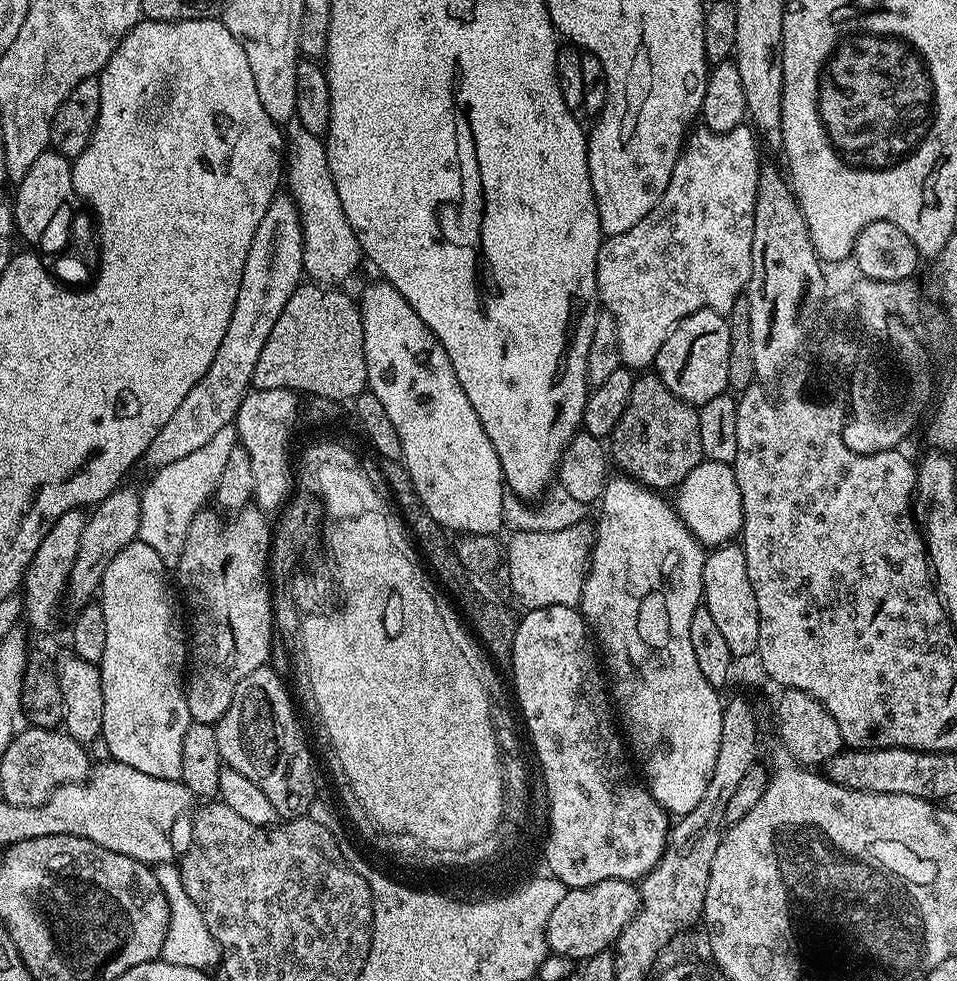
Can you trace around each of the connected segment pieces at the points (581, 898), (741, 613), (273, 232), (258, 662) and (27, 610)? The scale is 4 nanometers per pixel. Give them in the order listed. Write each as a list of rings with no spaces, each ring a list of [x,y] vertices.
[[[607,880],[585,888],[569,888],[562,902],[554,906],[554,914],[550,914],[544,936],[555,955],[583,962],[594,954],[609,951],[639,908],[640,890],[631,880]]]
[[[736,544],[719,545],[705,557],[703,588],[704,607],[713,615],[714,622],[725,637],[733,657],[751,657],[757,648],[760,619],[757,599],[754,598],[753,587],[750,586],[743,547]]]
[[[278,194],[266,206],[266,214],[262,214],[262,222],[258,230],[254,230],[254,242],[250,242],[250,254],[246,258],[246,266],[242,270],[242,282],[238,290],[238,298],[234,302],[234,314],[230,314],[230,326],[226,326],[226,335],[218,345],[218,354],[214,354],[214,362],[210,362],[210,370],[198,378],[198,386],[186,394],[182,406],[174,410],[170,422],[158,430],[158,438],[150,442],[150,446],[144,452],[143,463],[147,463],[152,470],[165,467],[168,463],[176,462],[199,450],[217,434],[222,426],[234,424],[238,414],[238,406],[242,406],[244,397],[252,388],[252,375],[254,366],[262,354],[262,346],[266,346],[266,338],[270,338],[270,330],[274,330],[274,322],[278,322],[278,314],[286,310],[286,302],[296,293],[296,289],[302,283],[304,271],[304,235],[300,225],[300,211],[291,195]]]
[[[245,506],[241,508],[239,512],[235,513],[235,515],[229,519],[232,521],[230,521],[225,528],[223,522],[220,521],[221,513],[219,511],[216,511],[217,513],[208,511],[209,510],[201,510],[190,524],[189,534],[185,540],[184,553],[181,554],[180,563],[174,568],[174,576],[178,581],[178,588],[182,596],[182,591],[184,591],[185,598],[192,603],[192,624],[190,620],[191,671],[189,671],[186,676],[186,687],[184,690],[186,694],[186,706],[190,710],[190,714],[195,723],[215,726],[219,724],[222,717],[226,714],[226,710],[234,698],[234,689],[238,686],[238,682],[242,682],[242,678],[246,678],[246,674],[250,674],[254,670],[258,670],[264,665],[267,665],[274,652],[274,645],[272,646],[272,632],[274,633],[274,592],[270,587],[270,553],[274,548],[274,528],[271,523],[268,525],[269,517],[255,506]]]
[[[80,510],[62,514],[62,518],[54,522],[46,538],[42,538],[42,546],[34,550],[34,558],[30,558],[30,566],[24,572],[22,585],[23,619],[26,624],[28,620],[29,629],[37,628],[38,631],[44,632],[55,622],[60,600],[62,604],[66,596],[70,566],[74,566],[74,558],[78,554],[78,538],[80,531],[84,529],[85,519],[85,513]]]

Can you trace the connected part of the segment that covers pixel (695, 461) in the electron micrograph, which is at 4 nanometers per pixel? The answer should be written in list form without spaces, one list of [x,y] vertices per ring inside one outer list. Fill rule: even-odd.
[[[655,374],[636,376],[630,402],[614,426],[610,443],[611,463],[621,464],[627,475],[653,490],[675,489],[705,459],[699,411],[678,398]]]

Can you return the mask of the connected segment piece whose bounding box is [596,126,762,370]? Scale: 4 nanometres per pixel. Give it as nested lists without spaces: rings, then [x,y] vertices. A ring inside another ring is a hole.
[[[748,126],[729,132],[697,128],[685,139],[674,174],[670,174],[670,186],[658,206],[626,234],[600,241],[596,292],[603,311],[618,322],[618,350],[625,368],[651,369],[662,342],[677,324],[703,308],[731,312],[748,287],[754,202],[762,167],[756,153],[758,136]]]

